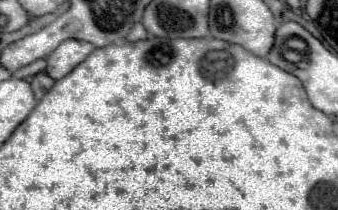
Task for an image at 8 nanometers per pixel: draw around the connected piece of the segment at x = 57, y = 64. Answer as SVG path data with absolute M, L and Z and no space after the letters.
M65 40L47 56L45 72L53 80L59 80L65 74L69 74L77 64L81 64L93 50L95 50L95 46L85 40Z

